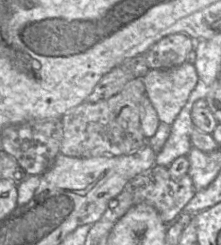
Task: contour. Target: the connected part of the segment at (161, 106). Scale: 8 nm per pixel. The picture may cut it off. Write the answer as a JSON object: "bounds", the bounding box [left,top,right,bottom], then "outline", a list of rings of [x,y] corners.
{"bounds":[142,62,198,125],"outline":[[[185,62],[168,69],[149,69],[142,80],[160,121],[171,125],[197,85],[198,74],[193,63]]]}

